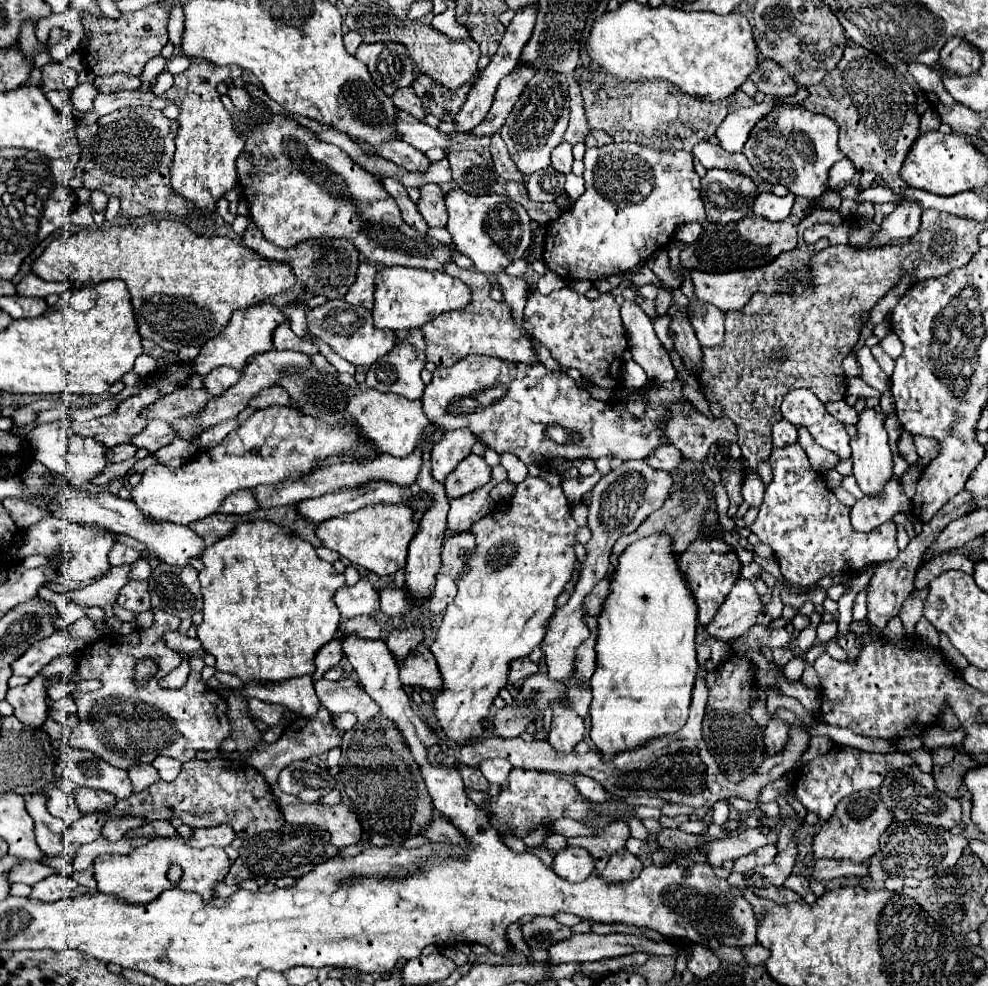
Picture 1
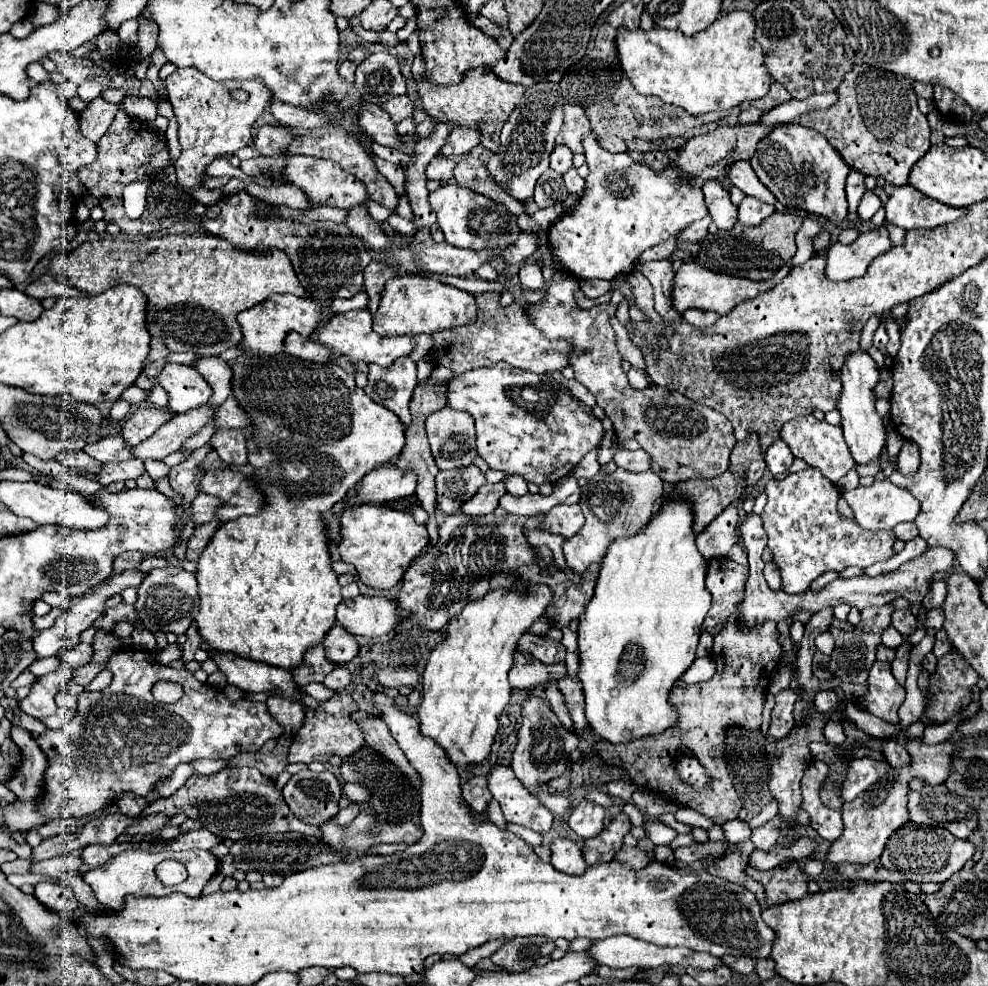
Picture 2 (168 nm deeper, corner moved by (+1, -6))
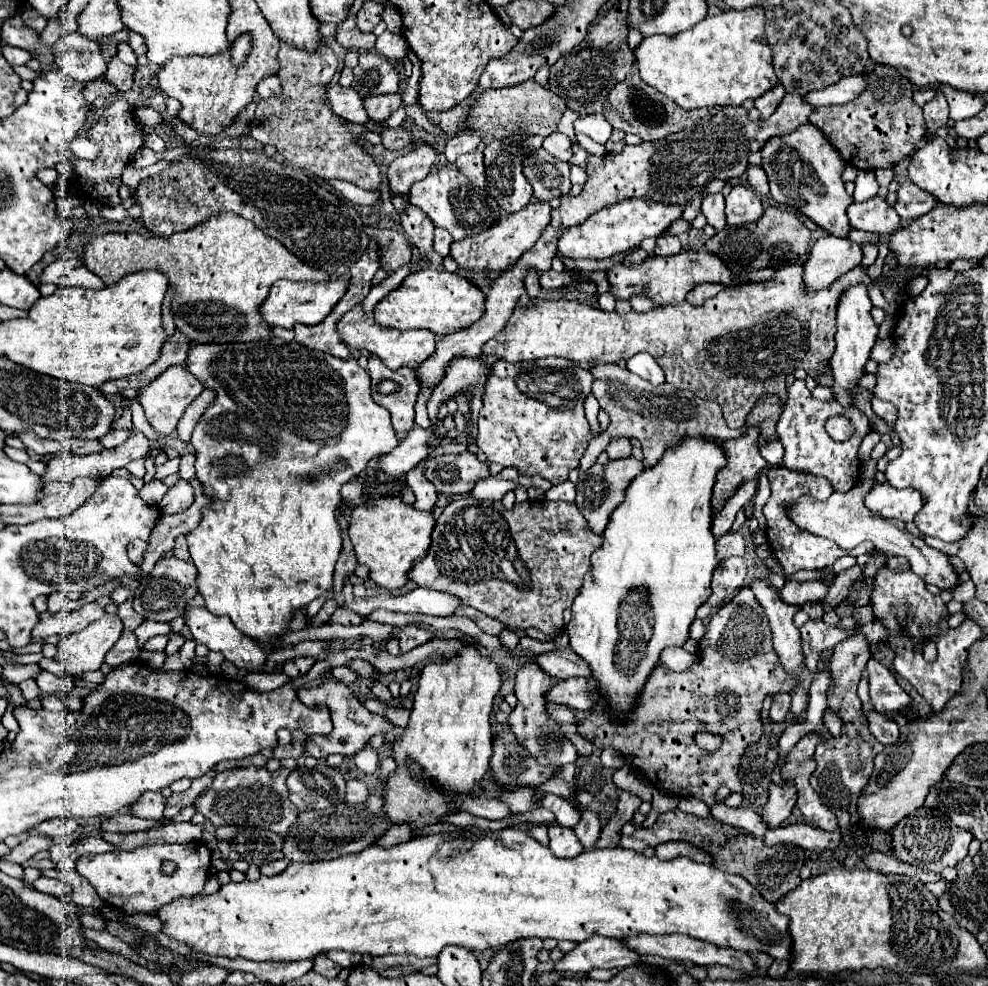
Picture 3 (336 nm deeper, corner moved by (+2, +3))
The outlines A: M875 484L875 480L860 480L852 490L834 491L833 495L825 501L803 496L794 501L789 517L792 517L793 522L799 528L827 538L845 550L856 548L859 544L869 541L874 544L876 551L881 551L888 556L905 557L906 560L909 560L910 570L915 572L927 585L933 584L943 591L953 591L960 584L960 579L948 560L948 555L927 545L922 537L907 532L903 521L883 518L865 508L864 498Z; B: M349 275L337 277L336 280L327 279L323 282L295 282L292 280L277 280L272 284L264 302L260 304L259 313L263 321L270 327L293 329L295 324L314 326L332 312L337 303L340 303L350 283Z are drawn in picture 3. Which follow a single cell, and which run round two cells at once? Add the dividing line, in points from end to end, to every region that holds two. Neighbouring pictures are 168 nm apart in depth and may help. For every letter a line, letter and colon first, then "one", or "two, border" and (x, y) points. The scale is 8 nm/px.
A: one
B: one

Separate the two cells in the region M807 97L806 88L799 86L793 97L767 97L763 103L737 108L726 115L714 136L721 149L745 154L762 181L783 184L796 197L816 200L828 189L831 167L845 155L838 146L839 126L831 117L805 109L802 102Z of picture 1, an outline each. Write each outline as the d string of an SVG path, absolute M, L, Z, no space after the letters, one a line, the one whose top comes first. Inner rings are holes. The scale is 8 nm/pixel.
M799 86L797 94L793 97L784 99L767 97L763 103L733 110L729 115L726 115L725 120L721 122L714 134L718 139L719 147L732 152L732 154L741 153L752 127L755 126L759 119L767 115L768 110L771 110L775 104L802 104L807 97L808 91L806 88Z
M775 104L752 127L742 153L762 181L783 184L796 197L816 200L828 189L831 167L845 158L838 146L838 132L831 117L812 113L803 104Z

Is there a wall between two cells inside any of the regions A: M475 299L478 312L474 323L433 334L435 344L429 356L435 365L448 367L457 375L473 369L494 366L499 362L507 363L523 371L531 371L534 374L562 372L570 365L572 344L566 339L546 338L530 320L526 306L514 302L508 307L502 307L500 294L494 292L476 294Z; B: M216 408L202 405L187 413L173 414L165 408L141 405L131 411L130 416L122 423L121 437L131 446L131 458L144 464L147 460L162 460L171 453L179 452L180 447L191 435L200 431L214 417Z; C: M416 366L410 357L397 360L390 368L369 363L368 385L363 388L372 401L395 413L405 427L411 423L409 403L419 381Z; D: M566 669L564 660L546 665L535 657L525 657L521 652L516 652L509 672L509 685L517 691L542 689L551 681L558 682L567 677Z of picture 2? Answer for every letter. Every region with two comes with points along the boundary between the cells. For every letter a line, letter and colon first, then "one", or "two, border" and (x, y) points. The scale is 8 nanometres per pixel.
A: one
B: two, border (172, 415), (151, 435), (138, 444), (131, 446)
C: one
D: one

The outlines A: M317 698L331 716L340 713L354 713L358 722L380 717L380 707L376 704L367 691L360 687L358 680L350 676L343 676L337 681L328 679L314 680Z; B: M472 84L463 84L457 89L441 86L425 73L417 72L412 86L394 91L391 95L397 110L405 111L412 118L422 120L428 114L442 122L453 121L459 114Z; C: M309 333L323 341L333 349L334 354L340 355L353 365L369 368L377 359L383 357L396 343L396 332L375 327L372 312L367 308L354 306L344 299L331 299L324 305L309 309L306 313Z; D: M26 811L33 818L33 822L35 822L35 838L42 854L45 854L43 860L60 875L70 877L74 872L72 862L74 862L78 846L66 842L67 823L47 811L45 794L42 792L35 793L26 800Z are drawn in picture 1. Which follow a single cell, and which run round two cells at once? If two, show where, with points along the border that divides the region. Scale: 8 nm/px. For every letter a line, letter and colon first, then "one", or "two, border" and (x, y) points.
A: one
B: two, border (412, 85), (412, 89), (419, 99), (422, 108), (428, 113)
C: one
D: two, border (45, 856), (62, 856), (71, 862)

